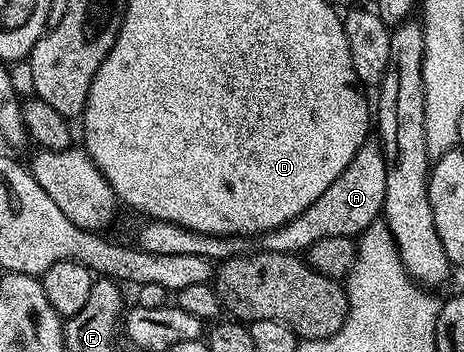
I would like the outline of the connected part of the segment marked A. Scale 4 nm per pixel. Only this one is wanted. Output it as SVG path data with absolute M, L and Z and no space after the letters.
M373 139L365 141L363 147L359 147L355 159L351 159L351 163L343 169L339 179L335 179L335 183L331 183L331 187L327 187L327 191L323 191L323 195L319 195L311 207L307 207L307 211L277 229L260 234L260 248L267 253L301 255L319 239L360 238L365 229L378 224L382 216L387 195L387 171L388 163L382 146Z

